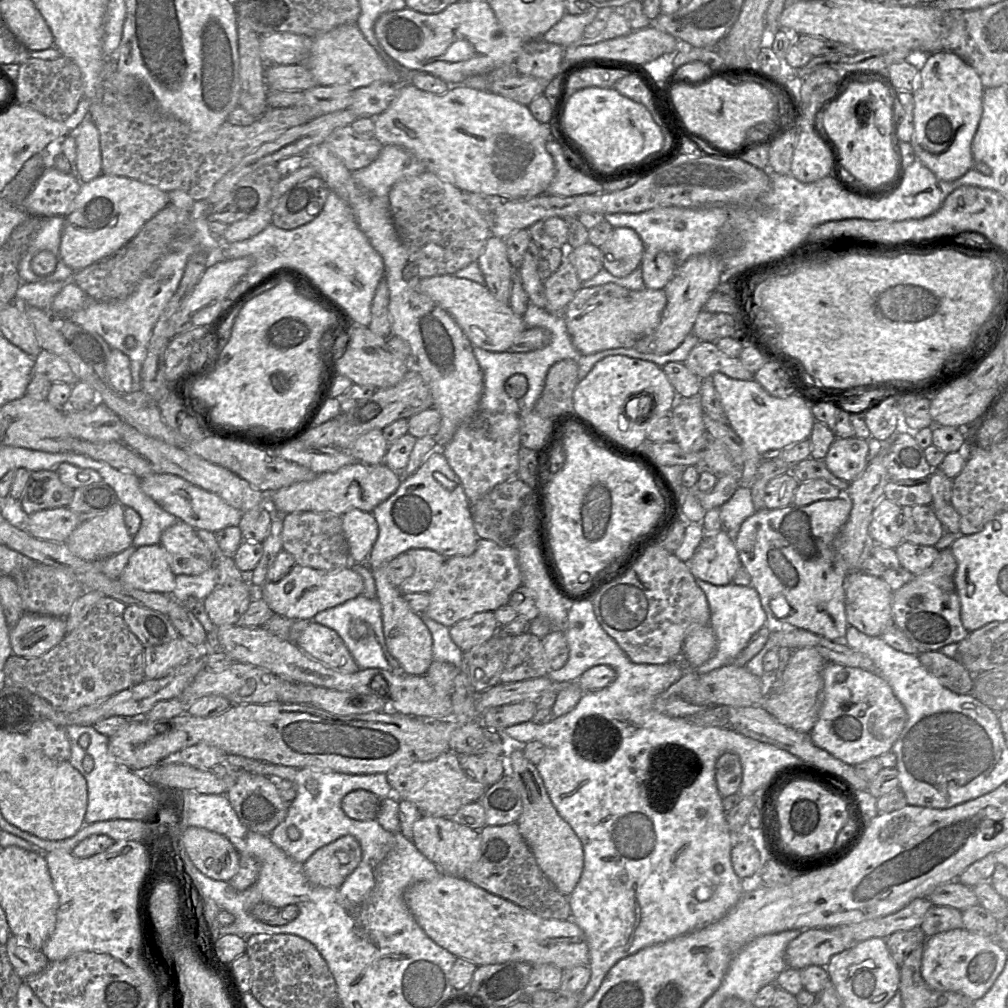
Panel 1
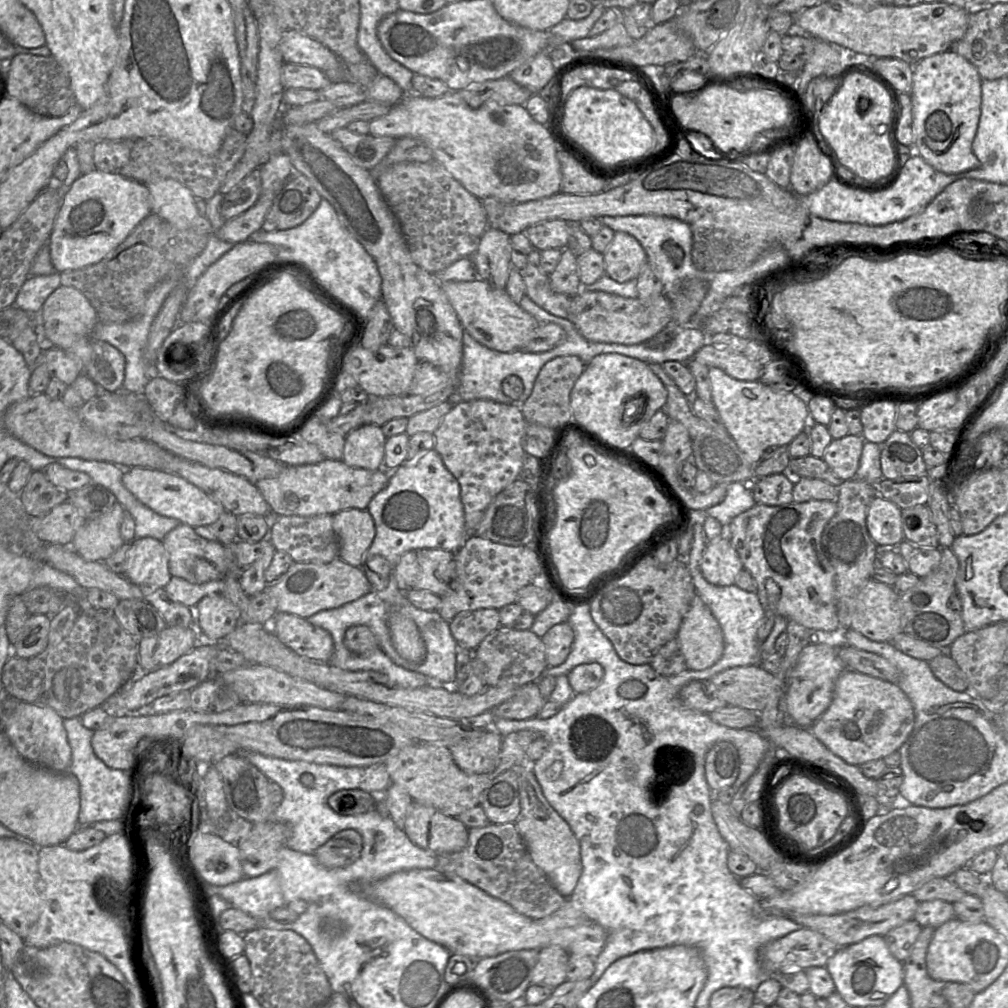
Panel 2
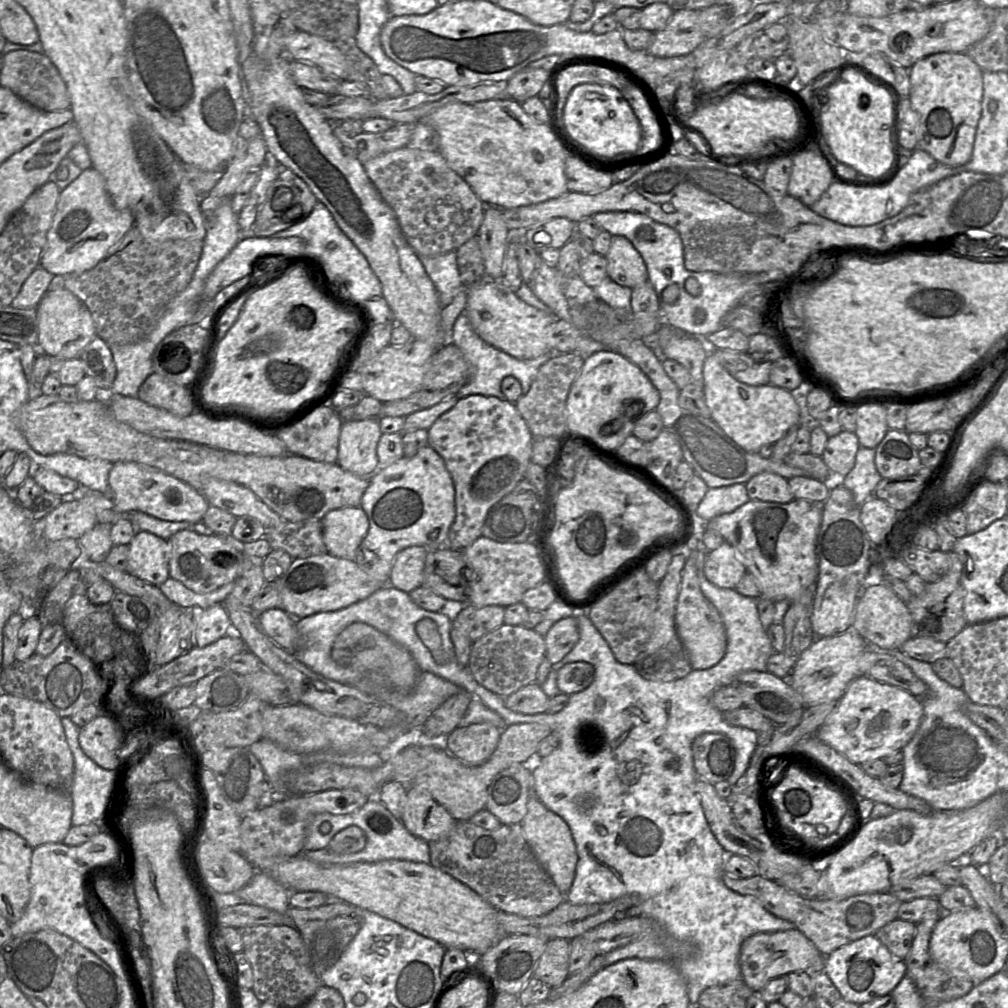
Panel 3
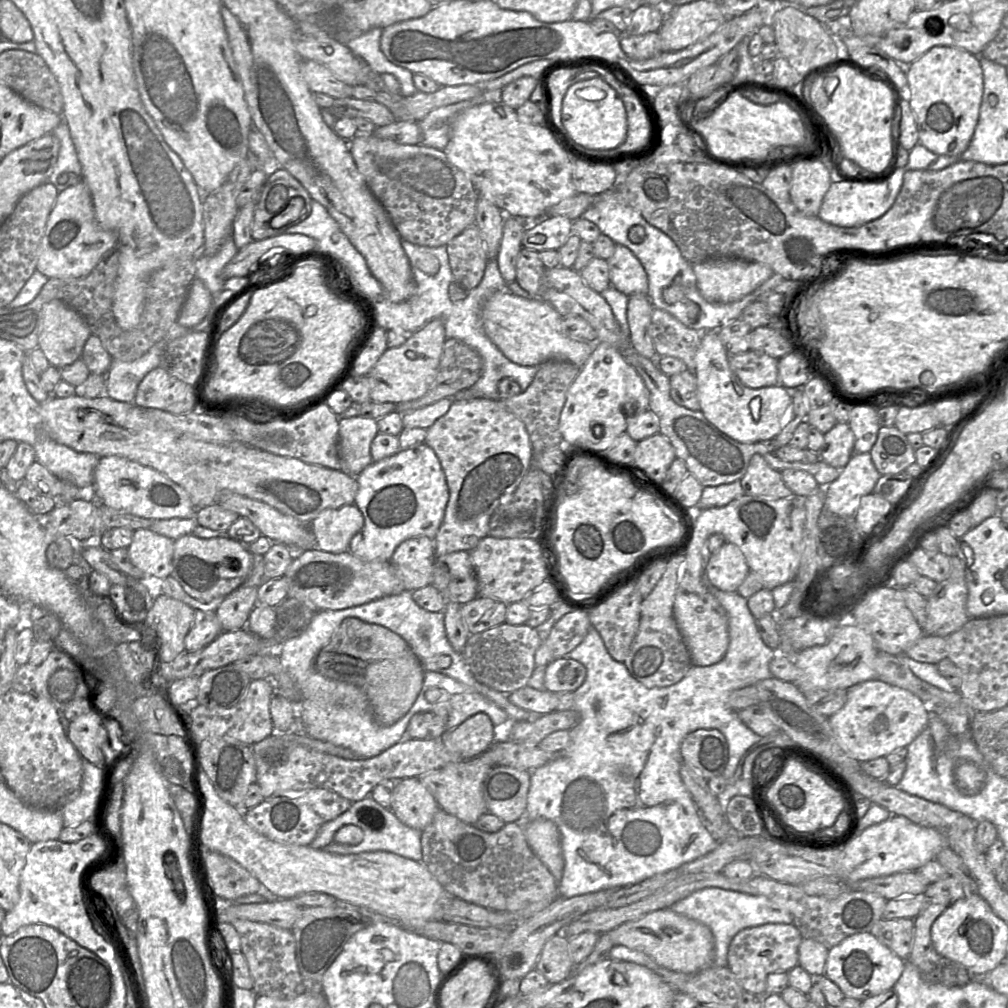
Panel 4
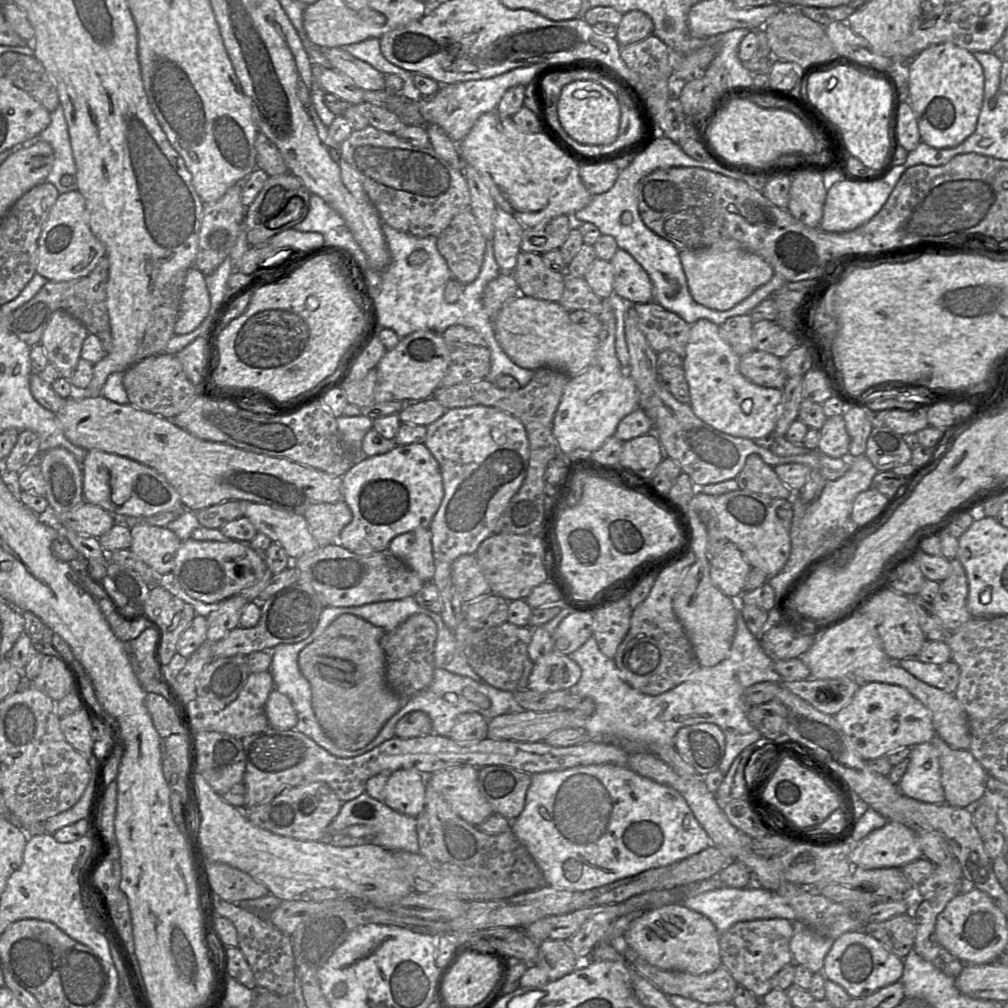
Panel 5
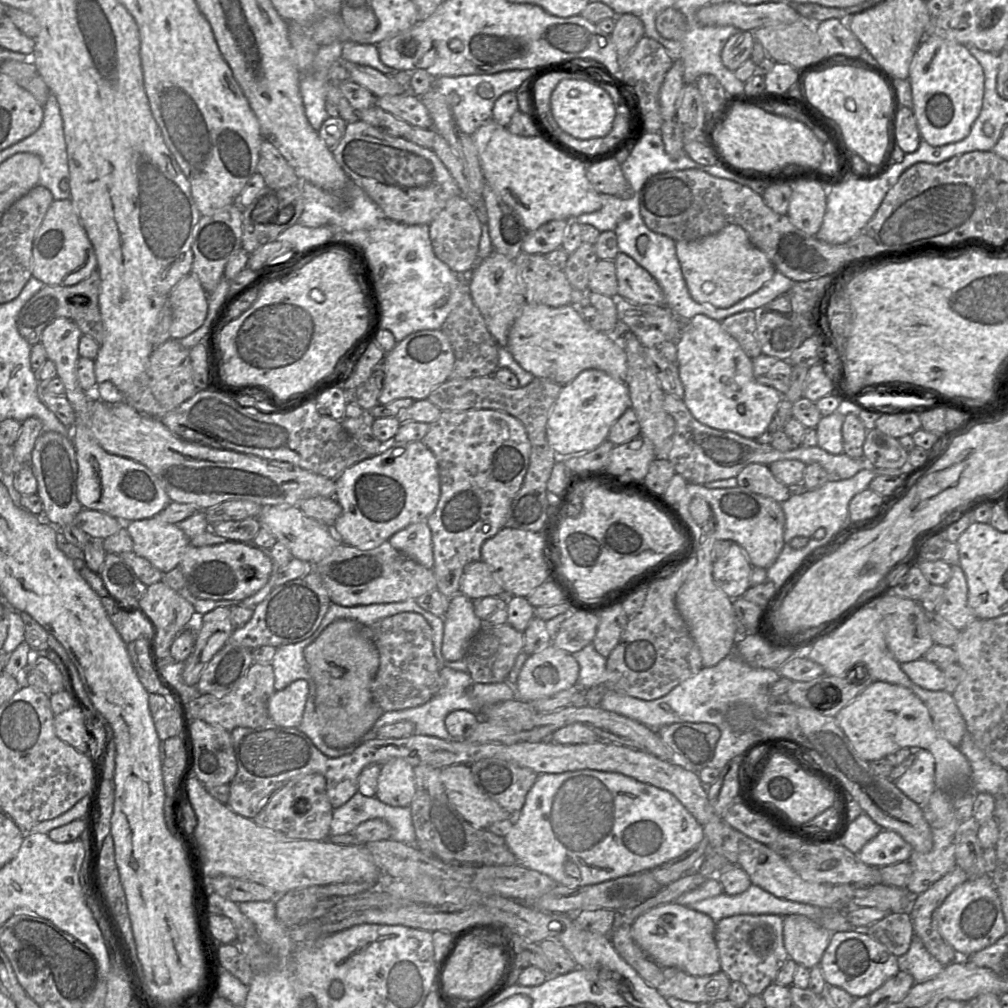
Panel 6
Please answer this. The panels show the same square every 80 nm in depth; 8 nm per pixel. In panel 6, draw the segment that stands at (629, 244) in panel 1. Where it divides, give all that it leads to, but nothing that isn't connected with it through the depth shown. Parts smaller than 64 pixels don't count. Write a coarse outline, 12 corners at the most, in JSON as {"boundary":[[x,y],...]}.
{"boundary":[[619,252],[614,263],[620,298],[665,305],[658,282]]}

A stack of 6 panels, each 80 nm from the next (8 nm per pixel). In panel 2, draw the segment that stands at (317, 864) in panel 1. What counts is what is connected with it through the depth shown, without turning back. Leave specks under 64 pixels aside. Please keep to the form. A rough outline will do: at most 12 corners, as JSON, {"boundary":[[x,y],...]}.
{"boundary":[[347,829],[335,834],[314,855],[323,866],[354,863],[361,835]]}

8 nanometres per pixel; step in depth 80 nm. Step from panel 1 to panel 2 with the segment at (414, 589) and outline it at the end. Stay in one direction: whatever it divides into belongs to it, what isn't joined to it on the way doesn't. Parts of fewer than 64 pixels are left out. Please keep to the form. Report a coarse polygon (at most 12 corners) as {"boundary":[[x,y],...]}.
{"boundary":[[416,553],[414,588],[446,595],[456,577],[455,553]]}

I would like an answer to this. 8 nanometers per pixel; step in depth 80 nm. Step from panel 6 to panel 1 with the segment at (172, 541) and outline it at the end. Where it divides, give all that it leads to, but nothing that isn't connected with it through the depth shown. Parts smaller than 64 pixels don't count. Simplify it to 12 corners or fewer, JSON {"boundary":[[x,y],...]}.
{"boundary":[[161,544],[138,547],[119,579],[171,595],[176,586]]}

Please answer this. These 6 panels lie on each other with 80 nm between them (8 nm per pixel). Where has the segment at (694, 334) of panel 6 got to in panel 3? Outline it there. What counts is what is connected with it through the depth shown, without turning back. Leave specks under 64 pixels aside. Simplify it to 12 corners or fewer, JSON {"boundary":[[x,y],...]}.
{"boundary":[[709,353],[714,422],[758,452],[803,421],[786,389],[736,380]]}

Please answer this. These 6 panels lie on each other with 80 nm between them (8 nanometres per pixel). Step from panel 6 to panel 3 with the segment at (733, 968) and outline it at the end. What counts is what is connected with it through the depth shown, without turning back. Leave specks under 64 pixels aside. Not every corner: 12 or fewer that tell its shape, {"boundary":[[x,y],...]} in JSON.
{"boundary":[[797,928],[759,932],[740,949],[741,979],[810,971],[822,954]]}

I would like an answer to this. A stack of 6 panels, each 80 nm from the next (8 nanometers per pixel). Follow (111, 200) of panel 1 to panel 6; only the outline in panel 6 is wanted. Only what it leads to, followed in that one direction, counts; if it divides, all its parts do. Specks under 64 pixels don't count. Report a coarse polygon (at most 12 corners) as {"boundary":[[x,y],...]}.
{"boundary":[[71,199],[54,200],[32,245],[32,276],[71,286],[97,269]]}

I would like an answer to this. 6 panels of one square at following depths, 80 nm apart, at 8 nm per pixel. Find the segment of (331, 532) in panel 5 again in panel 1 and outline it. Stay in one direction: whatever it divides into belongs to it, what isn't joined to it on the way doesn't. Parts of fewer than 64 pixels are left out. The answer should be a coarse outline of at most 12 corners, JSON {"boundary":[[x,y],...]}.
{"boundary":[[371,512],[342,515],[351,563],[366,563],[378,537]]}

